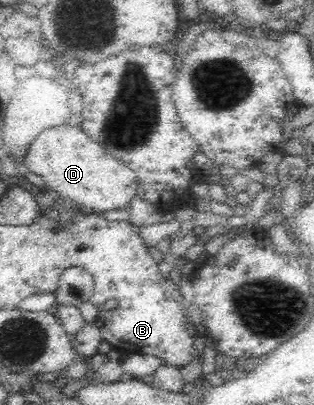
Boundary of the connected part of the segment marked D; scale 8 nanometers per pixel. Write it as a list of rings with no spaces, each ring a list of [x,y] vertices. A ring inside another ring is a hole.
[[[62,125],[62,127],[52,127],[52,129],[42,131],[38,135],[38,139],[28,145],[21,161],[28,166],[29,171],[40,175],[52,191],[58,191],[63,202],[68,202],[70,205],[85,206],[90,211],[101,212],[125,208],[129,205],[132,197],[137,195],[138,187],[135,172],[126,167],[125,162],[116,159],[114,155],[110,155],[100,143],[92,141],[80,127]]]

